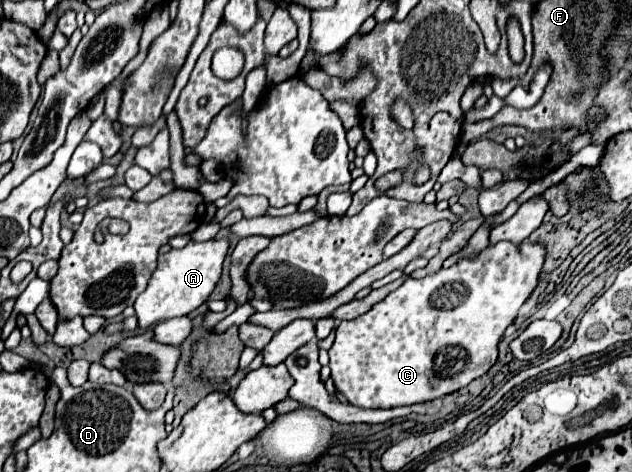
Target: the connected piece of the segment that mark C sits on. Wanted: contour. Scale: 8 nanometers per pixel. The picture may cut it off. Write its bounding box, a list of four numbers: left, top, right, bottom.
[329,241,543,409]

